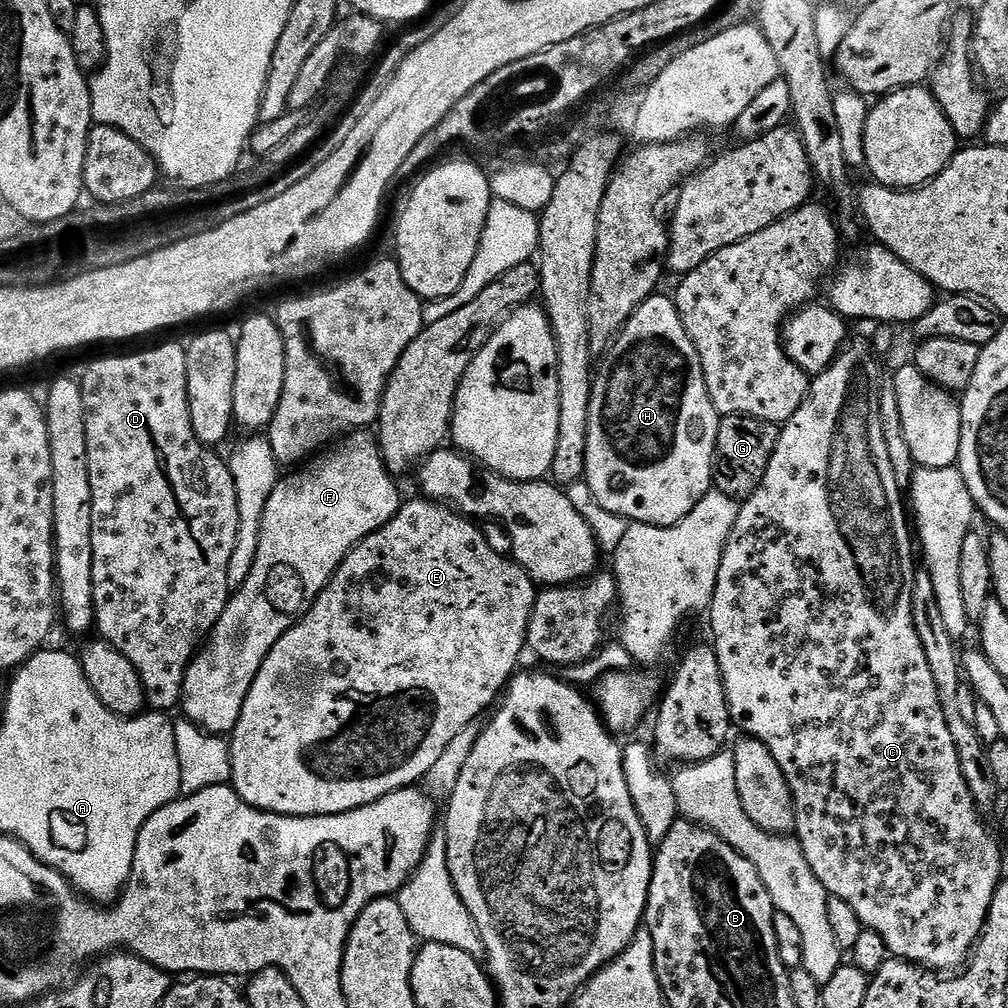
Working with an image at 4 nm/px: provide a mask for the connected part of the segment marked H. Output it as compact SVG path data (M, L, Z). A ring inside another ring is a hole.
M653 294L634 310L595 369L584 480L606 511L625 516L628 522L665 528L682 522L713 487L712 459L722 417L710 402L698 350L682 326L675 299L660 295Z

